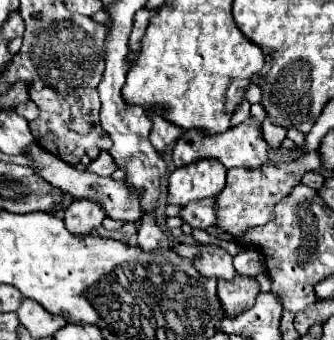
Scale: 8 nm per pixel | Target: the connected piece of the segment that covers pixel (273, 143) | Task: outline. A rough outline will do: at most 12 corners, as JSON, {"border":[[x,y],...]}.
{"border":[[269,117],[261,127],[271,149],[277,149],[285,139],[281,127],[273,125]]}

